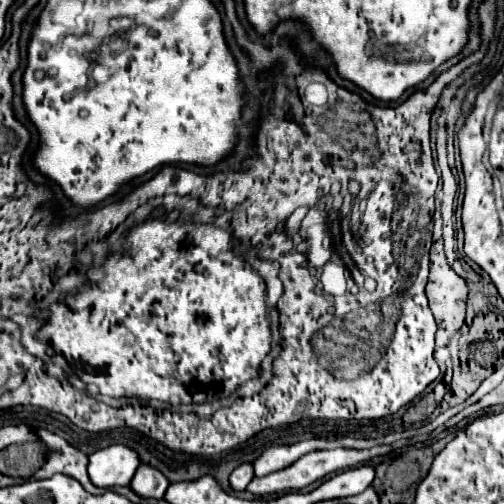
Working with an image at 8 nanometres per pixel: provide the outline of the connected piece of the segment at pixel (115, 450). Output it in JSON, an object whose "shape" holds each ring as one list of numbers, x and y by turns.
{"shape":[[110,445,92,453,88,475,98,487,130,485,136,469,140,467,140,455,126,445]]}

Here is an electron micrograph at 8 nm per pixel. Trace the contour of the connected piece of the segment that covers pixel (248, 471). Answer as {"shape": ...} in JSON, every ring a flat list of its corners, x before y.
{"shape":[[242,463,238,465,232,475,230,475,230,485,236,489,236,491,242,491,246,489,246,485,252,481,254,473,252,473,252,463]]}

